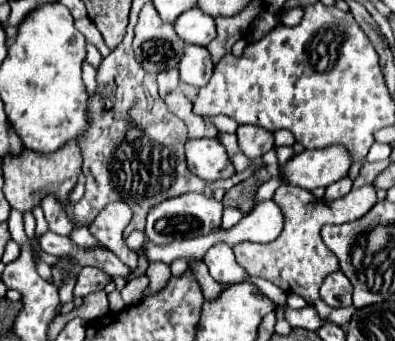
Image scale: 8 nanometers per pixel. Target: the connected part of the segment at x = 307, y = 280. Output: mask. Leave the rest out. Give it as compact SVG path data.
M281 185L273 197L283 215L285 215L285 227L281 235L273 243L239 243L235 247L237 263L247 271L247 275L263 277L277 287L281 287L287 293L301 295L311 307L317 309L317 315L321 315L327 321L333 321L337 325L345 325L356 309L354 306L344 308L332 308L325 305L319 297L319 287L323 279L339 269L339 261L321 240L319 229L325 223L349 223L353 219L363 217L375 203L377 203L377 189L373 185L365 185L357 191L351 191L349 195L335 199L335 201L317 201L309 191L295 187L295 185Z

